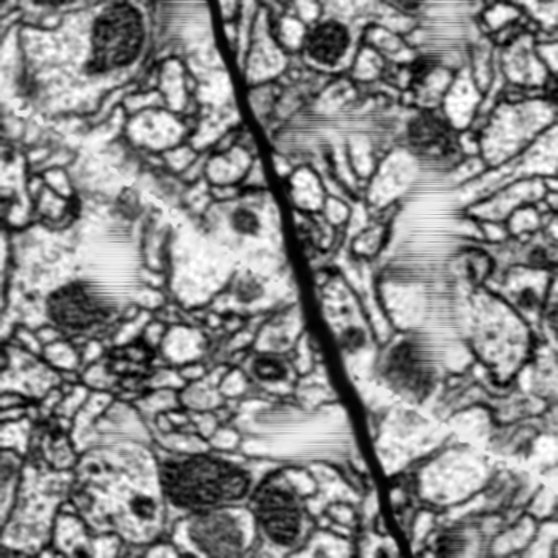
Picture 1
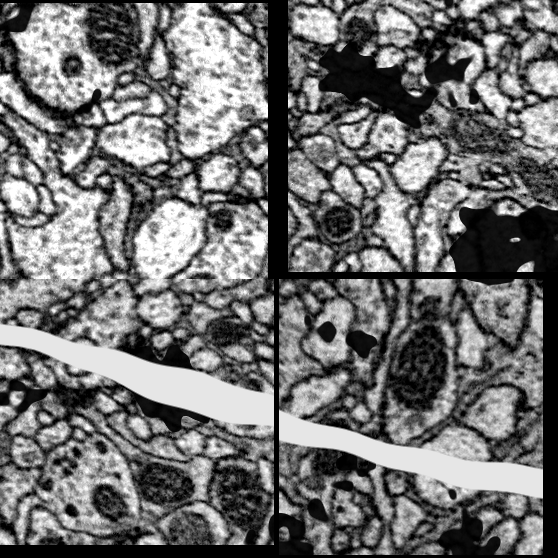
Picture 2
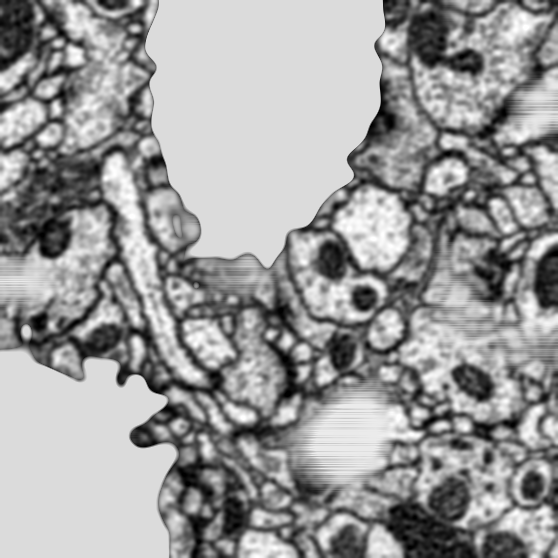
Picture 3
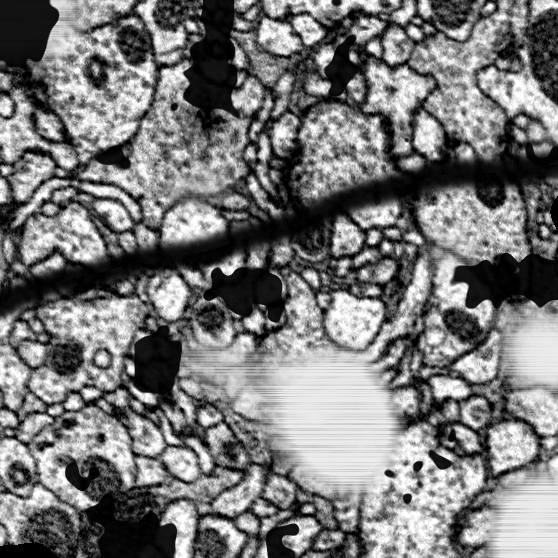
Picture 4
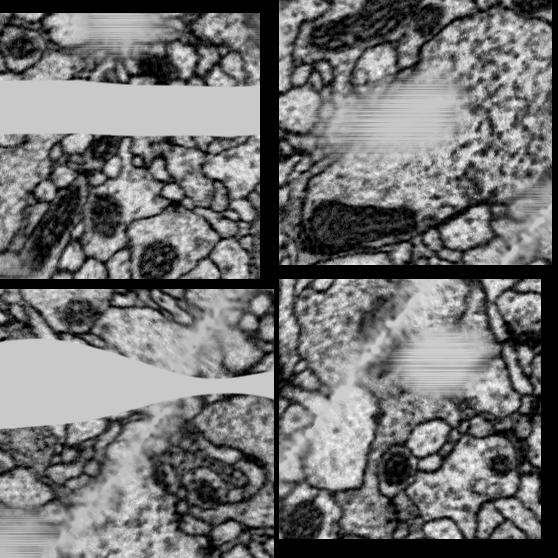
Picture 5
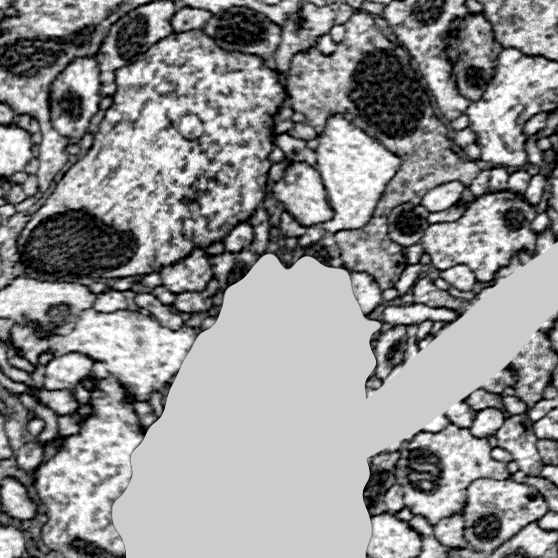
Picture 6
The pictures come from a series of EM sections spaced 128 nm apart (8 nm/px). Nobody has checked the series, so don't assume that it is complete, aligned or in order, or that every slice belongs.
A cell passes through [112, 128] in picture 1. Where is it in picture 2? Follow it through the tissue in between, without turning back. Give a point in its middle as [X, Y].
[77, 145]

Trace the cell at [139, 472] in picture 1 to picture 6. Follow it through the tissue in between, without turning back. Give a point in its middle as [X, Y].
[496, 509]

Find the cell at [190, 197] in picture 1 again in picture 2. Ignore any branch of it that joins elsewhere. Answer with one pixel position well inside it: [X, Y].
[188, 190]

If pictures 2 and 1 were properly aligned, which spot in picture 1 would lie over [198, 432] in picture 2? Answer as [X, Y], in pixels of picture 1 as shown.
[231, 429]

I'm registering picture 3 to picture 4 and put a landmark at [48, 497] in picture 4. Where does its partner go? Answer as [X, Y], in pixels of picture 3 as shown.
[505, 518]

